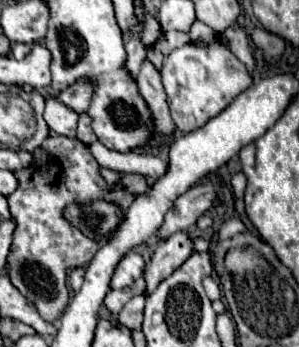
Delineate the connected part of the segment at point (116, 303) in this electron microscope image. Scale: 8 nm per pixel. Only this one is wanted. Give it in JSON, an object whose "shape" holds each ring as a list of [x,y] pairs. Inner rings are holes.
{"shape":[[[138,279],[132,287],[124,287],[124,289],[111,290],[104,299],[106,309],[110,311],[110,315],[118,315],[122,311],[122,307],[134,297],[134,295],[142,295],[144,293],[144,279]]]}

